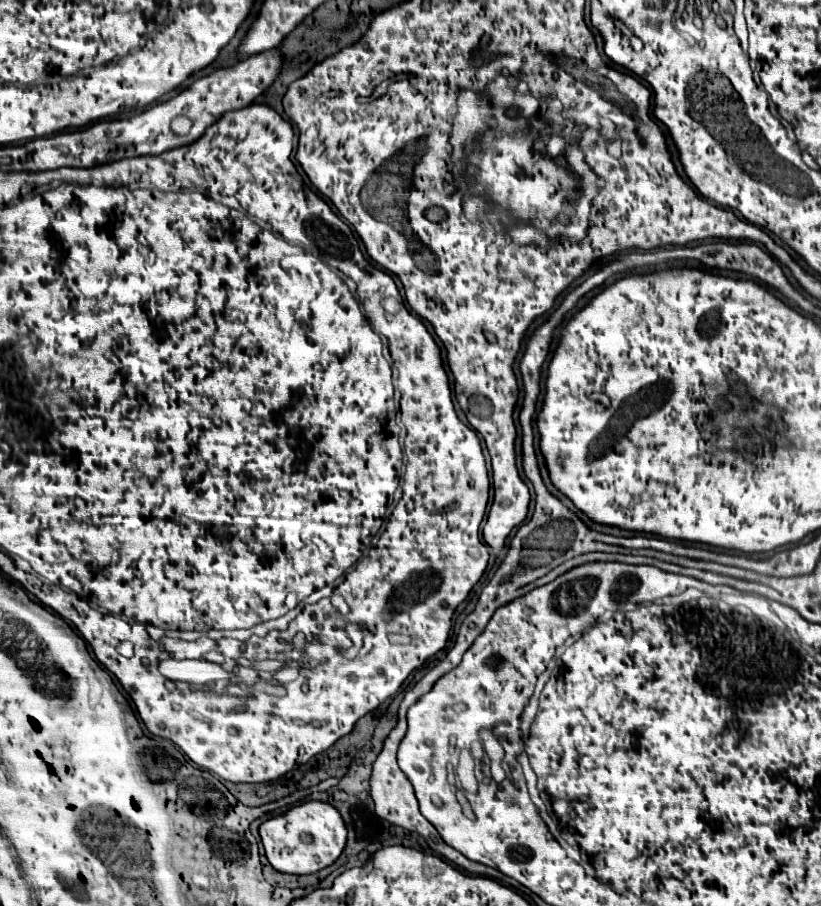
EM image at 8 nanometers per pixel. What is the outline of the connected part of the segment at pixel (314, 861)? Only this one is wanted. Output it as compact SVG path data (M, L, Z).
M308 801L292 807L286 815L264 821L260 825L260 837L266 849L266 857L276 871L306 875L332 865L340 857L346 845L346 825L332 805Z

